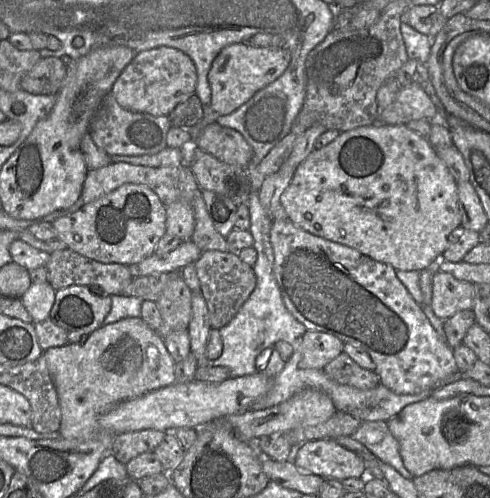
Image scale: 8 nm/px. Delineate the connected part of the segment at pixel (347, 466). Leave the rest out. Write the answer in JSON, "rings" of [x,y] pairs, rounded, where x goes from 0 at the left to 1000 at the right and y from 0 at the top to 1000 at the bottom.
{"rings":[[[680,882],[641,884],[602,900],[598,932],[663,964],[745,962],[745,930]]]}

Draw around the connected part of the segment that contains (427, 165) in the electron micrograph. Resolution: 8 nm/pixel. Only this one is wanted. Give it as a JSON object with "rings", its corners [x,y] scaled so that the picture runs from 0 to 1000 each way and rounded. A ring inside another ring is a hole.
{"rings":[[[759,249],[729,255],[694,267],[690,275],[661,295],[641,299],[604,337],[594,365],[573,390],[571,412],[582,420],[586,440],[618,462],[678,486],[720,498],[765,524],[794,530],[806,542],[820,544],[861,544],[884,538],[912,498],[914,474],[927,460],[941,452],[931,363],[906,325],[890,309],[873,277],[861,275],[829,251]]]}

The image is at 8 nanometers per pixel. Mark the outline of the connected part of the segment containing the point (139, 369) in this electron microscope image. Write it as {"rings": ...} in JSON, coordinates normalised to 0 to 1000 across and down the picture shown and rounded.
{"rings":[[[265,637],[188,667],[169,691],[135,691],[88,707],[112,775],[122,827],[122,878],[208,886],[227,910],[237,873],[204,859],[206,835],[251,805],[357,771],[357,725],[335,681],[288,637]]]}

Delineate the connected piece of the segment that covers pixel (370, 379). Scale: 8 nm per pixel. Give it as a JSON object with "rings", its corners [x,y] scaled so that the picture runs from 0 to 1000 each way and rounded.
{"rings":[[[702,707],[671,725],[657,743],[680,765],[737,783],[753,783],[773,771],[763,745],[733,735]]]}

